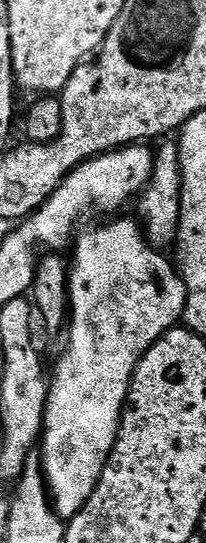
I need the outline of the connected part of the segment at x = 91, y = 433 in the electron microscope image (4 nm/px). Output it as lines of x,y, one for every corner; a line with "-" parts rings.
126,215
117,219
110,219
107,225
98,225
95,229
90,229
87,233
79,232
73,242
74,262
68,265
68,332
66,337
66,350
62,353
62,358
54,365
54,373
49,374
48,388
46,390
46,414
42,420
42,435
40,438
40,464
42,466
42,476
49,496
52,498
52,509
58,517
69,519
78,514
84,507
84,503
96,491
98,480
102,474
102,469
110,457
111,451
118,438
118,428
122,422
122,407
126,404
126,396
130,390
130,380
134,377
136,367
140,359
146,354
155,341
158,341
169,329
175,328
183,320
186,312
186,285
179,277
177,268
166,258
165,252
154,248
146,239
142,232
141,224
137,220
129,221

